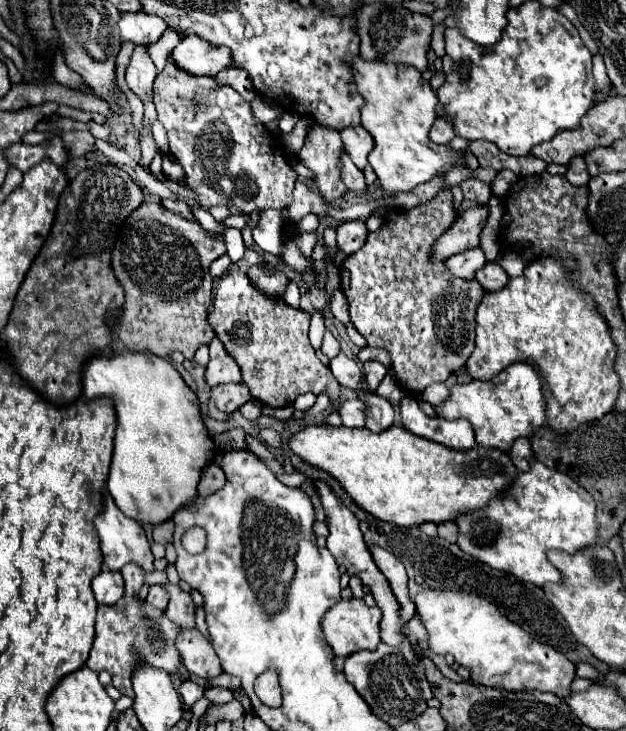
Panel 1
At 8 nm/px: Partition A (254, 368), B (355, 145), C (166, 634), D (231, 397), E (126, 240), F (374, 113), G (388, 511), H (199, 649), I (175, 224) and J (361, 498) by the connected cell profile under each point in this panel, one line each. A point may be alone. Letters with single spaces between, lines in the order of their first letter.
A
B
C
D
E I
F
G J
H

